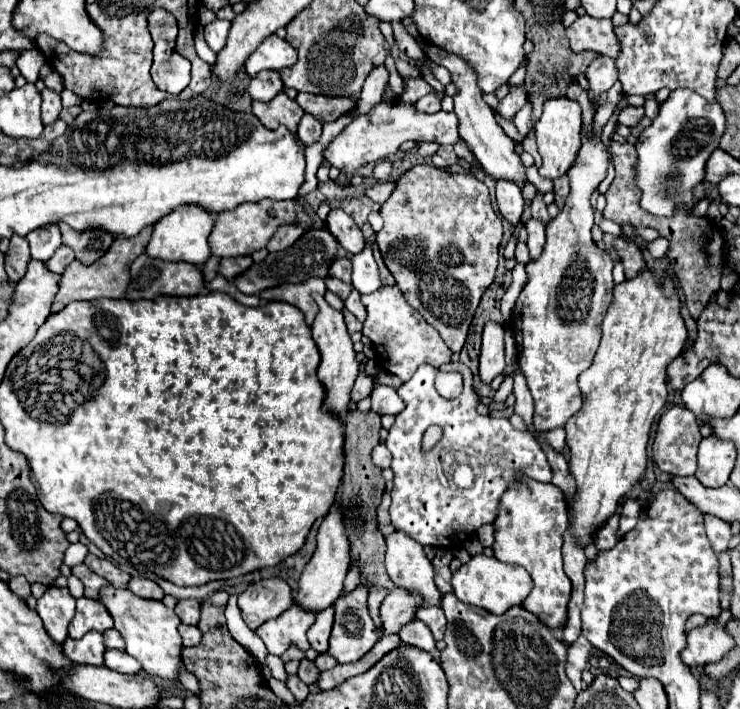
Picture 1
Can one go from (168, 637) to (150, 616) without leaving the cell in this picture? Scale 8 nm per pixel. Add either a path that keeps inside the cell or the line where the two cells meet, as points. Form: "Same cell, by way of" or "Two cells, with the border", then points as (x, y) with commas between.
Same cell, by way of (153, 628)

